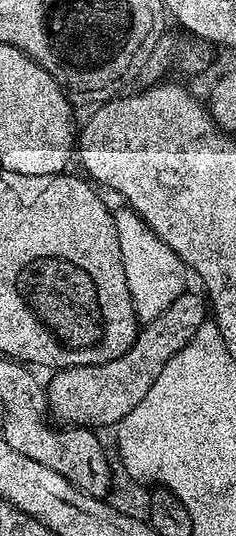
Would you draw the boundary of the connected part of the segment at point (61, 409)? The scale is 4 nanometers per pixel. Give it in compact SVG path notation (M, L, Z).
M185 293L178 296L164 313L139 330L128 353L100 365L55 370L50 383L45 384L49 414L59 424L91 429L113 428L121 419L128 417L128 413L132 413L132 409L144 401L148 389L152 389L152 381L160 377L160 369L164 369L175 353L184 349L192 337L196 337L200 325L207 323L208 303L201 294L198 295Z

